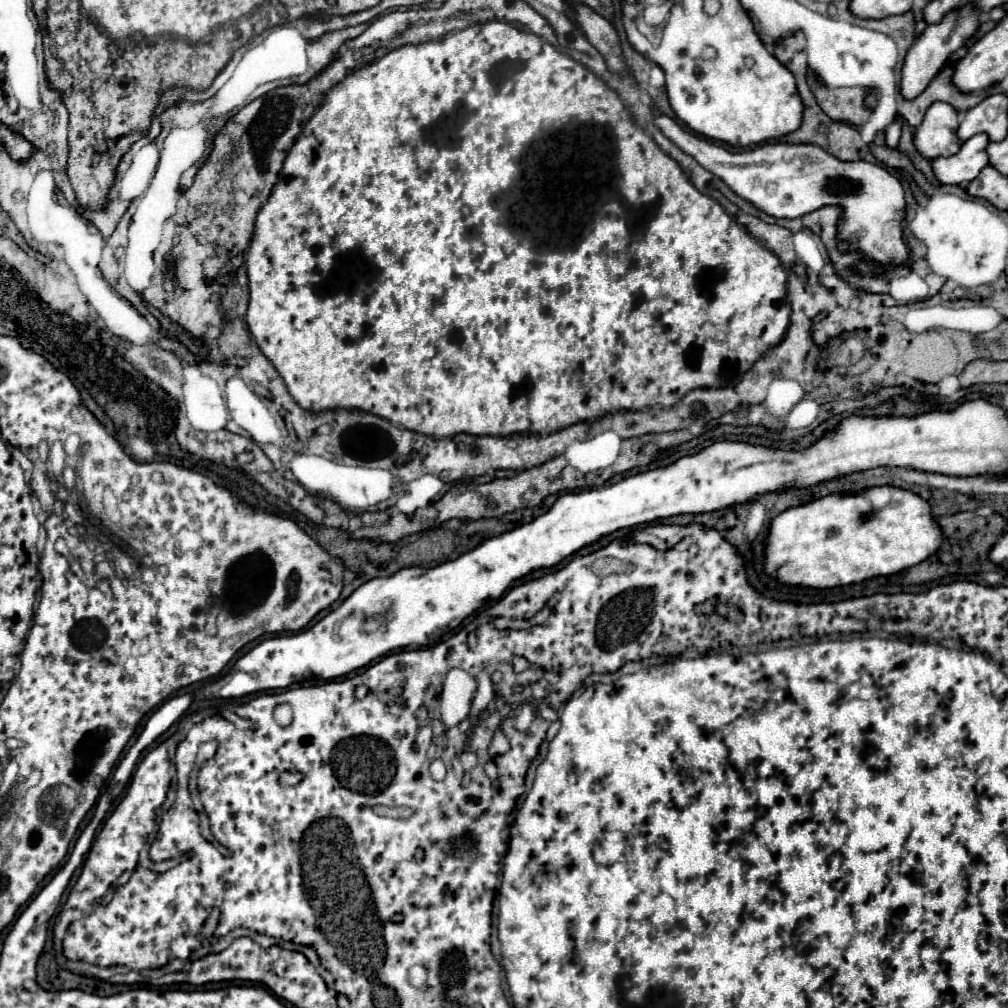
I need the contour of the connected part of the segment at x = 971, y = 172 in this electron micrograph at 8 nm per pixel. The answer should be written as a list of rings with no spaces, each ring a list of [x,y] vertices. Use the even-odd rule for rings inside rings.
[[[977,134],[971,140],[963,142],[961,150],[951,158],[935,158],[933,170],[941,184],[963,184],[971,182],[987,164],[987,134]]]

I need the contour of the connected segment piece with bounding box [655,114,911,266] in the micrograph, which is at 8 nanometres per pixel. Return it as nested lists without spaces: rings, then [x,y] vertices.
[[[655,114],[655,122],[659,124],[661,132],[673,140],[681,150],[691,154],[703,168],[719,176],[733,192],[737,192],[741,198],[755,204],[759,210],[775,216],[775,218],[797,218],[805,216],[821,206],[839,206],[841,218],[837,220],[837,252],[857,252],[861,254],[869,264],[877,266],[909,266],[911,262],[911,248],[903,240],[903,218],[905,218],[905,190],[899,178],[889,174],[883,166],[871,164],[865,160],[857,162],[843,162],[825,152],[823,148],[815,144],[765,144],[755,150],[741,150],[741,152],[729,152],[725,148],[719,148],[703,138],[697,138],[691,132],[685,132],[679,128],[671,118]]]

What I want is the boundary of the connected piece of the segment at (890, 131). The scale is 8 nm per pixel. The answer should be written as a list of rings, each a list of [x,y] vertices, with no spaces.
[[[895,118],[895,120],[887,126],[887,130],[885,130],[887,146],[889,146],[889,148],[897,148],[897,144],[899,144],[899,136],[901,136],[901,120]]]

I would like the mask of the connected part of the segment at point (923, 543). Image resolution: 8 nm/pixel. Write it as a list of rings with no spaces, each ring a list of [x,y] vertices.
[[[879,486],[857,494],[831,494],[797,508],[789,508],[771,522],[765,546],[765,572],[775,576],[781,584],[835,588],[863,582],[875,576],[889,576],[903,572],[939,550],[943,532],[937,524],[931,504],[911,490]]]

